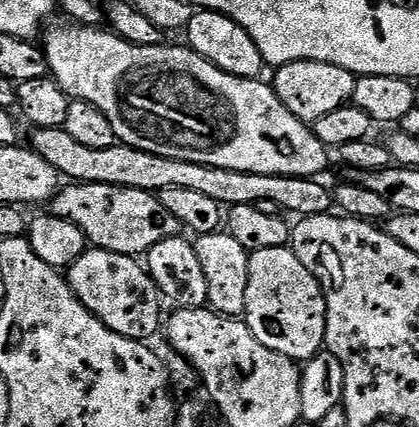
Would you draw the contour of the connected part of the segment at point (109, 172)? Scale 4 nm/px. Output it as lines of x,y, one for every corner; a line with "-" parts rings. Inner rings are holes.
39,127
32,132
32,150
38,151
51,165
55,165
60,174
75,183
102,183
103,185
119,185
134,187
144,191
160,193
168,187
177,189
199,189
211,197
211,201
234,207
248,203
260,205
263,201
275,201
275,205
293,217
306,215
328,215
334,210
335,195
313,177
300,175
256,175
255,173
239,173
231,169
219,169
199,165
191,161
179,161
171,157
161,157
155,153
140,151
134,147
118,145
107,149
91,149
91,145
83,145
71,137
60,127

